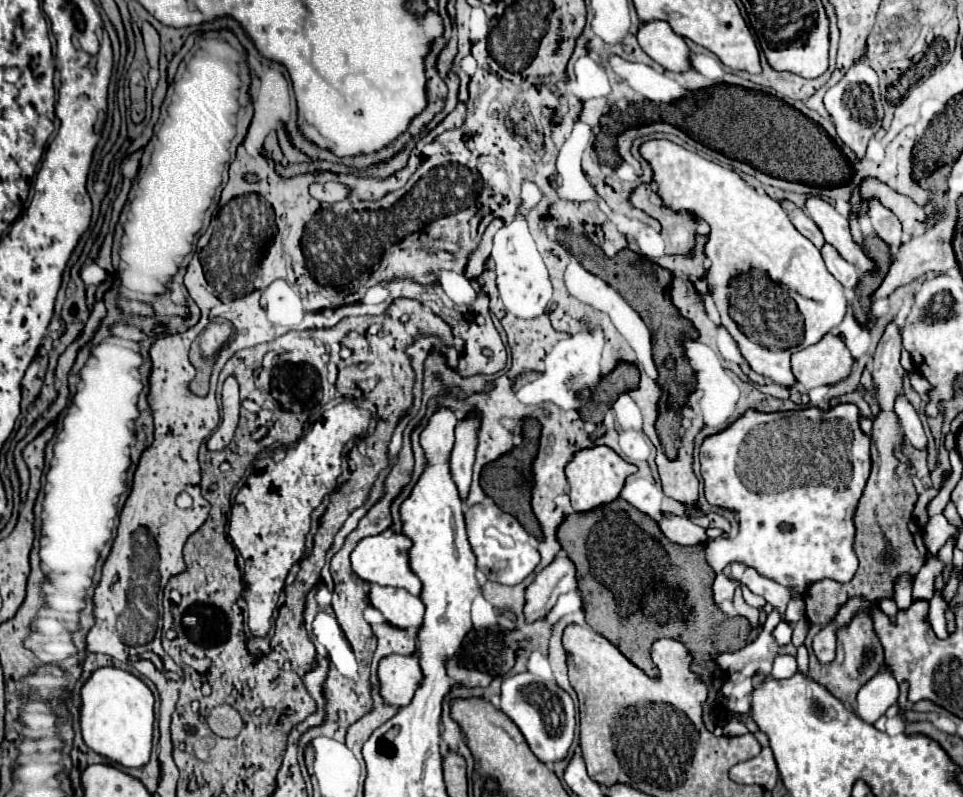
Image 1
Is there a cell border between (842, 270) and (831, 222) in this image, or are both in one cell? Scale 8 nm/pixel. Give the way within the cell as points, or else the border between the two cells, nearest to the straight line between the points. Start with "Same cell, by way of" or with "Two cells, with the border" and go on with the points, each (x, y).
Two cells, with the border (827, 242), (836, 248), (842, 259), (857, 266), (863, 275)

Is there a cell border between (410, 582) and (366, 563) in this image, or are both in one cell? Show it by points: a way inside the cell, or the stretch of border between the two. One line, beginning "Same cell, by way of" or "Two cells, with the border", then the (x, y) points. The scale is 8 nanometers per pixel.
Same cell, by way of (369, 563)

